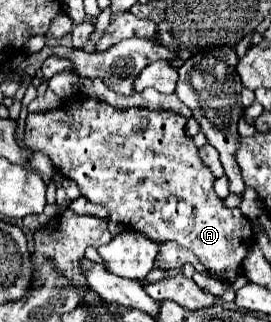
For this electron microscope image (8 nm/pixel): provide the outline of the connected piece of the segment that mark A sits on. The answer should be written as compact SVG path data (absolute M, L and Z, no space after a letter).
M75 93L73 97L63 99L61 107L53 111L29 113L25 143L33 151L47 153L55 169L65 179L73 179L77 183L83 197L91 203L105 205L109 209L109 219L155 241L177 241L181 247L193 251L209 271L227 273L229 281L235 281L247 255L247 247L253 245L253 227L239 209L227 209L215 195L215 177L207 171L207 167L203 167L203 163L199 163L197 147L183 131L185 123L187 119L173 111L121 111L85 93Z

